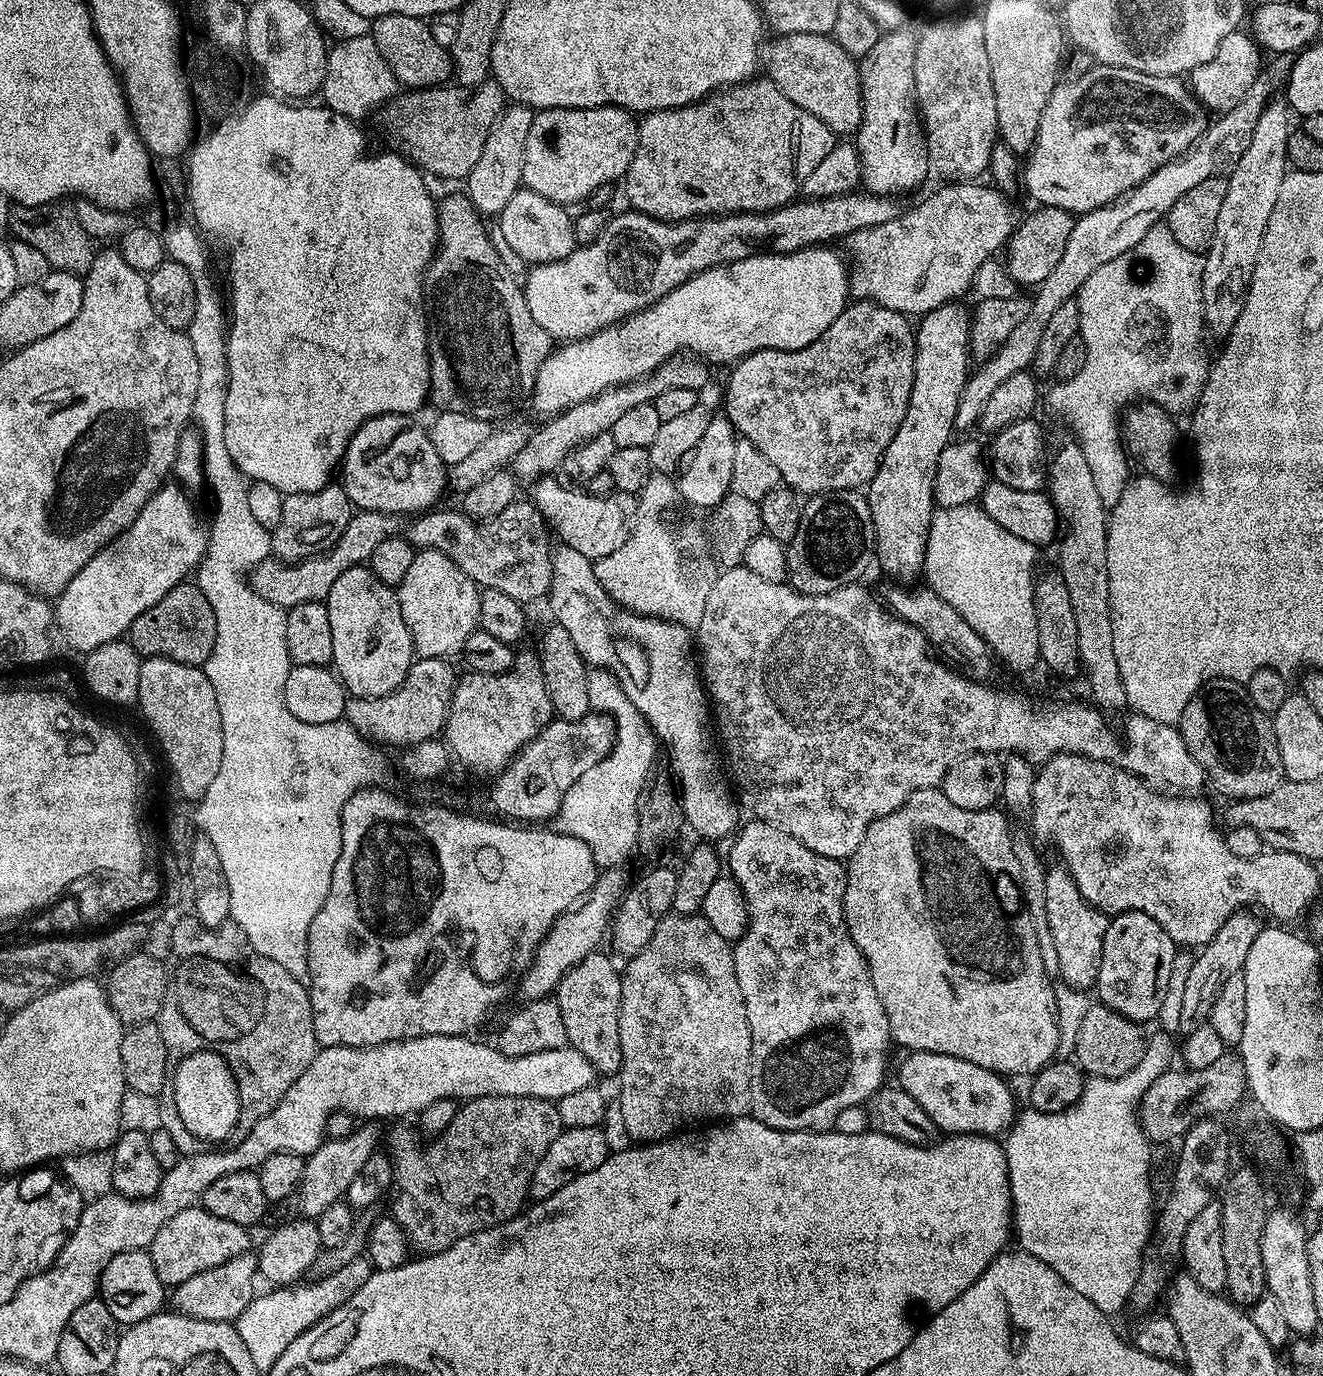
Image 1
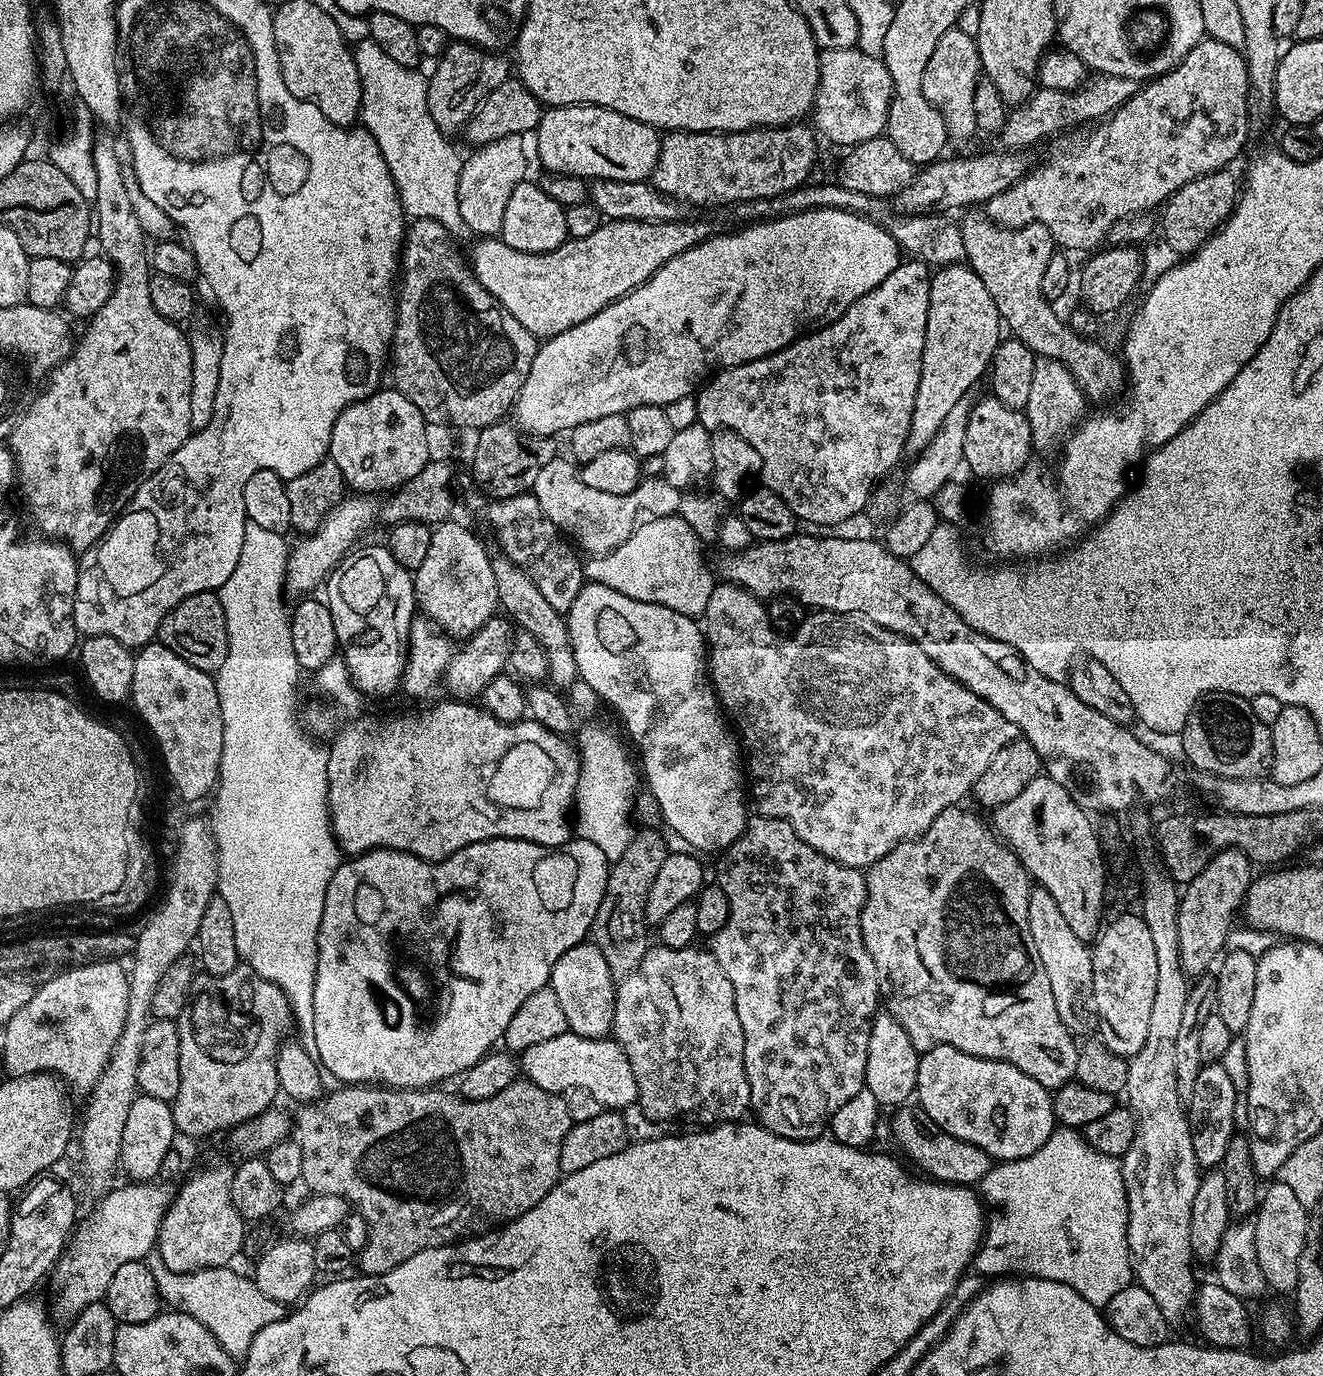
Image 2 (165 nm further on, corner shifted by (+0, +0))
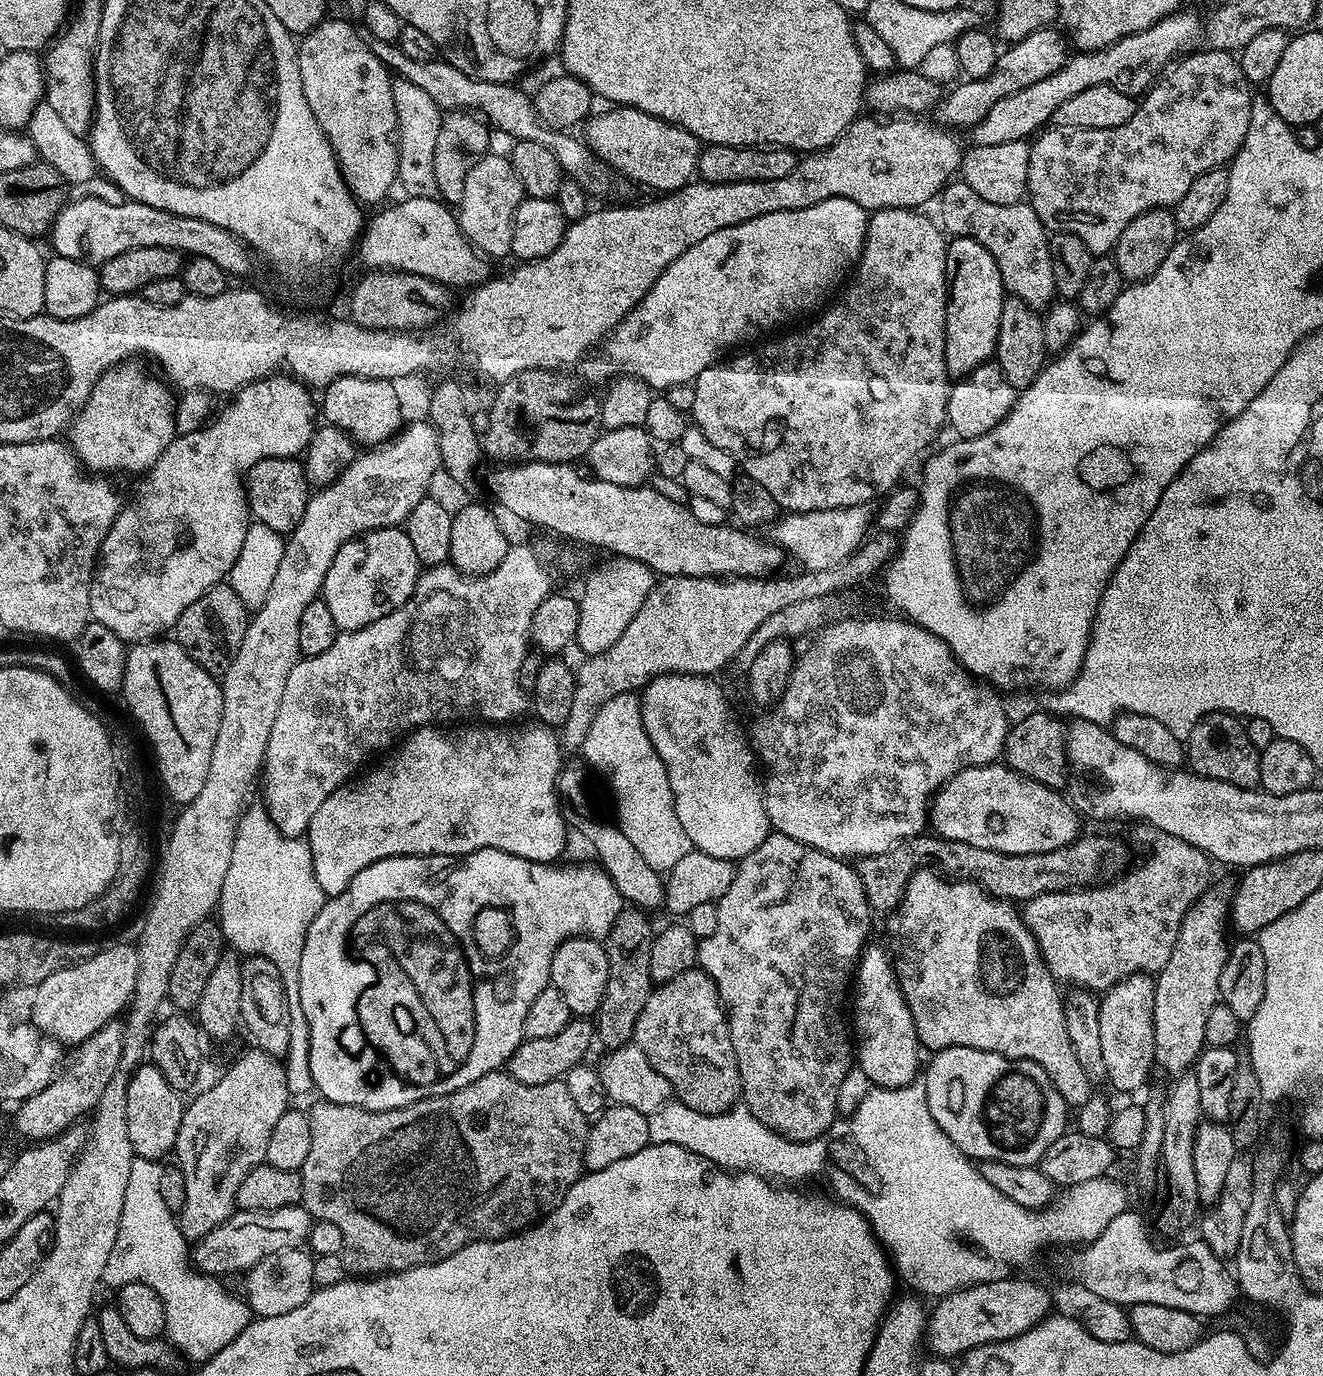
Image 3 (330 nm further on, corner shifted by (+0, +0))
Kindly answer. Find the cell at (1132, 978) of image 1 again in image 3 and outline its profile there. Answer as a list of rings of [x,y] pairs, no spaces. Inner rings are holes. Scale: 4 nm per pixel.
[[[1137,974],[1119,980],[1103,993],[1099,1001],[1099,1015],[1102,1038],[1103,1061],[1106,1062],[1107,1083],[1120,1092],[1136,1092],[1148,1080],[1156,1064],[1156,1043],[1154,1042],[1154,990],[1156,981],[1151,975]]]

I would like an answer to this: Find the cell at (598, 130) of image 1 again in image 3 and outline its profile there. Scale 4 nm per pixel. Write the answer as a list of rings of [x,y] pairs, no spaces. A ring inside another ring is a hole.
[[[612,106],[607,110],[609,112],[597,111],[587,121],[586,143],[613,173],[621,172],[634,183],[653,188],[656,194],[685,188],[697,175],[702,145],[697,136],[690,134],[690,130],[682,130],[682,126],[654,118],[637,108]]]

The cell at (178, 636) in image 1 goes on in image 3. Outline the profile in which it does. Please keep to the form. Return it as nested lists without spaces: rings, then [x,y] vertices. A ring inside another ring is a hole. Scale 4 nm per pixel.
[[[221,582],[206,590],[198,602],[182,610],[182,618],[178,618],[174,629],[174,639],[182,650],[186,650],[186,654],[190,654],[190,658],[194,658],[194,662],[198,662],[198,666],[202,666],[202,670],[220,678],[226,670],[230,670],[230,662],[234,662],[238,655],[249,619],[250,612],[244,607],[242,598],[234,594],[227,582]]]

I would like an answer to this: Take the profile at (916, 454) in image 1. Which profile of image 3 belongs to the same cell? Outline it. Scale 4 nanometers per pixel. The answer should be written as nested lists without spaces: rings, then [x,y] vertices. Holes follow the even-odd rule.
[[[972,236],[948,240],[946,266],[951,273],[944,327],[946,370],[949,377],[963,378],[995,357],[1006,293],[1002,274],[998,274],[998,262],[994,262],[990,250]]]

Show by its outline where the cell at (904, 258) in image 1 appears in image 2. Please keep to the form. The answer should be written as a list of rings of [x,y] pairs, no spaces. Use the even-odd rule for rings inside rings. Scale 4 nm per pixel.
[[[1211,38],[1199,40],[1190,50],[1190,54],[1186,54],[1186,58],[1182,58],[1182,62],[1178,67],[1167,72],[1165,76],[1158,76],[1155,80],[1145,83],[1140,91],[1134,94],[1134,98],[1130,98],[1130,102],[1126,102],[1117,112],[1112,113],[1103,122],[1097,123],[1092,130],[1092,133],[1088,133],[1088,130],[1076,130],[1071,134],[1061,135],[1055,141],[1057,144],[1053,146],[1052,153],[1045,158],[1044,164],[1038,165],[1033,172],[1032,169],[1025,171],[1022,179],[1014,187],[1002,190],[1002,194],[994,194],[994,198],[988,200],[986,205],[988,219],[993,224],[999,224],[1001,228],[1021,228],[1027,224],[1041,224],[1046,226],[1046,230],[1050,230],[1053,241],[1061,249],[1069,250],[1068,248],[1073,248],[1076,252],[1085,251],[1084,253],[1087,253],[1089,250],[1099,249],[1109,239],[1112,228],[1119,220],[1127,220],[1139,217],[1141,214],[1148,214],[1151,208],[1159,209],[1164,201],[1170,199],[1182,186],[1186,186],[1186,182],[1194,182],[1194,178],[1199,176],[1227,169],[1231,165],[1228,163],[1243,150],[1244,143],[1248,140],[1248,132],[1250,133],[1248,67],[1244,61],[1243,51],[1230,46],[1226,42],[1218,42]]]

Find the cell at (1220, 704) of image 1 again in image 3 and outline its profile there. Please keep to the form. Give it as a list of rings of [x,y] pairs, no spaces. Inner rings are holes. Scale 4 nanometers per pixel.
[[[1212,712],[1203,716],[1194,726],[1194,730],[1190,730],[1186,741],[1186,764],[1198,776],[1230,782],[1239,788],[1256,788],[1260,783],[1260,752],[1254,742],[1250,742],[1248,729],[1242,723],[1241,717],[1232,716],[1229,712]]]

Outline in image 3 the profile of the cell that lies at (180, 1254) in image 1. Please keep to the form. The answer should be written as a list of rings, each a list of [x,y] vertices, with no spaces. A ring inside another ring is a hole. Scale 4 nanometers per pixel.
[[[255,1046],[249,1047],[245,1056],[233,1062],[232,1068],[224,1072],[224,1077],[213,1088],[200,1092],[187,1101],[182,1114],[182,1126],[178,1126],[178,1138],[174,1149],[175,1163],[185,1176],[185,1205],[178,1213],[180,1229],[185,1241],[197,1242],[210,1234],[219,1224],[226,1222],[237,1211],[236,1195],[242,1178],[250,1174],[258,1165],[266,1161],[266,1146],[270,1134],[290,1107],[290,1097],[286,1086],[286,1070],[277,1057],[263,1052]]]

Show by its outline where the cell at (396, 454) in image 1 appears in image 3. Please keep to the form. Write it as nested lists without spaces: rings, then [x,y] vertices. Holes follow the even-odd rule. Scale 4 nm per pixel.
[[[339,376],[335,382],[328,385],[327,388],[323,389],[322,396],[324,396],[324,408],[322,404],[322,416],[325,421],[329,424],[333,424],[334,426],[338,426],[339,428],[343,429],[345,433],[352,440],[356,441],[357,445],[360,446],[379,446],[389,440],[392,439],[393,436],[396,435],[397,432],[400,431],[402,425],[405,423],[404,420],[404,412],[400,409],[400,392],[395,383],[390,380],[375,380],[374,378],[362,378],[361,376]]]

